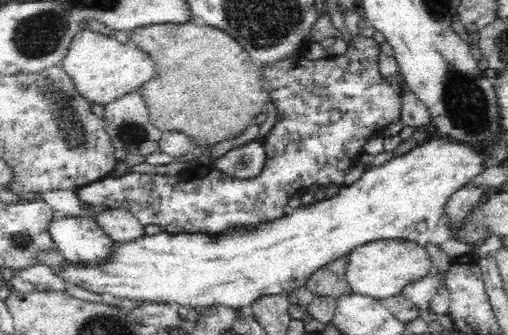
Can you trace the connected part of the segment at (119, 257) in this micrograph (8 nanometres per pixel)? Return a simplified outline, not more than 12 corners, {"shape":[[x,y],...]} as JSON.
{"shape":[[433,134],[336,196],[216,234],[144,235],[58,275],[248,309],[375,240],[426,246],[485,166]]}

